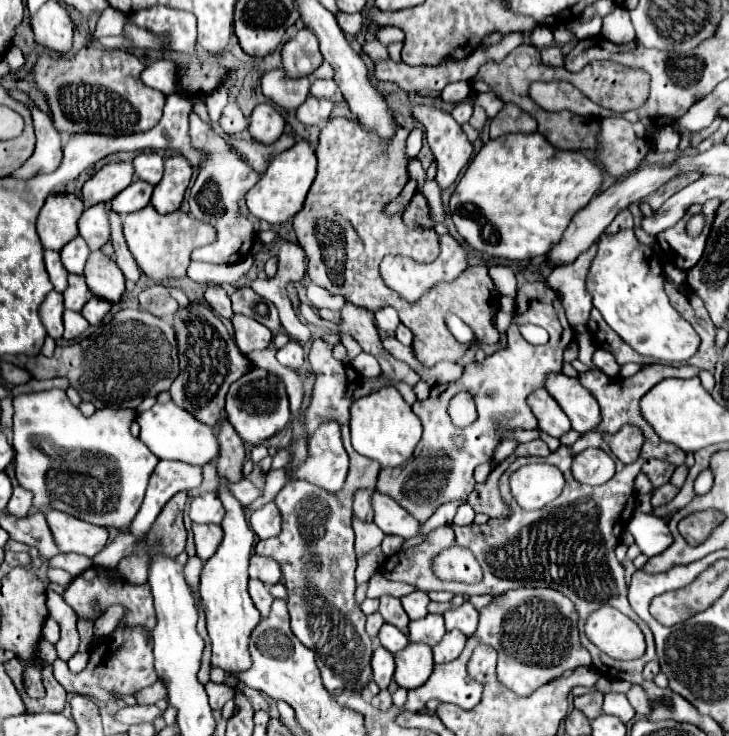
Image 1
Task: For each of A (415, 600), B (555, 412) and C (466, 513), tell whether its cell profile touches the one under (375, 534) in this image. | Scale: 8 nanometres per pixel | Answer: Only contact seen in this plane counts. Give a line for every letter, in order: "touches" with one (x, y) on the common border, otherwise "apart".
A: apart
B: apart
C: apart

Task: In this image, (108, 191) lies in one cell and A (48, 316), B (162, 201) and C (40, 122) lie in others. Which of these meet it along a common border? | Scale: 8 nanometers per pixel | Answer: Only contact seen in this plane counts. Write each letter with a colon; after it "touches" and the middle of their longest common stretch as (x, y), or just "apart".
A: apart
B: apart
C: apart

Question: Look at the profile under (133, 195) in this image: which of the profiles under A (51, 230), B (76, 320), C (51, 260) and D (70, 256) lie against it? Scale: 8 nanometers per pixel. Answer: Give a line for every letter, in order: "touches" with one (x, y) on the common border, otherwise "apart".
A: apart
B: apart
C: apart
D: apart

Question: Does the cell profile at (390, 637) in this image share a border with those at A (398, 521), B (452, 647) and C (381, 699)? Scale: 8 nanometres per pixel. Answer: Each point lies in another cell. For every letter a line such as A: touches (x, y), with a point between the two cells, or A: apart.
A: apart
B: apart
C: apart

